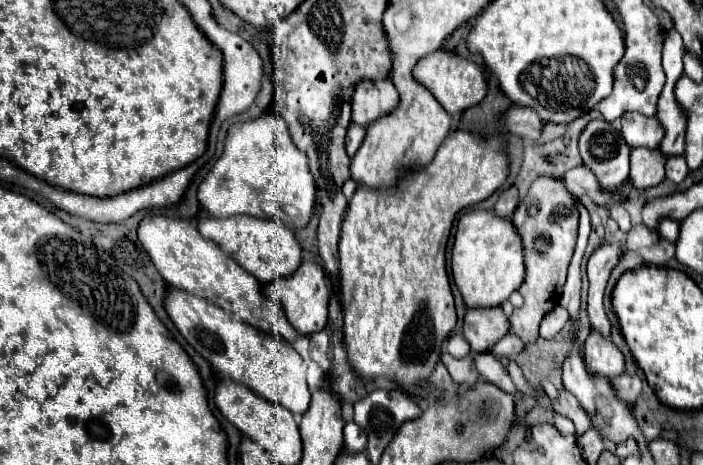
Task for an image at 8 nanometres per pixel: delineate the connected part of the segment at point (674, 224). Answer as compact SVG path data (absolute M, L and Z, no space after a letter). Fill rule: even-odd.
M662 218L658 224L658 234L662 234L664 238L668 238L670 242L676 242L680 232L680 222L672 220L672 218Z

